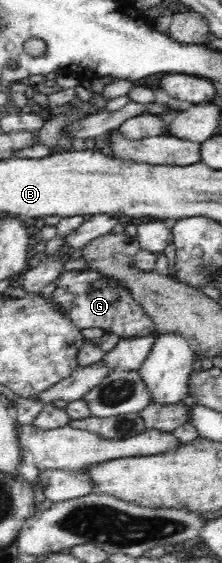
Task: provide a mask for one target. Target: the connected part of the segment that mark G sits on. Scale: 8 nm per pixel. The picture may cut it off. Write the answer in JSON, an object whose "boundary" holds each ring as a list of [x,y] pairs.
{"boundary":[[[96,268],[64,271],[57,279],[55,290],[48,295],[52,298],[53,309],[67,315],[80,330],[85,328],[103,329],[106,333],[120,338],[136,338],[153,333],[156,323],[133,298],[124,283],[111,279]]]}

